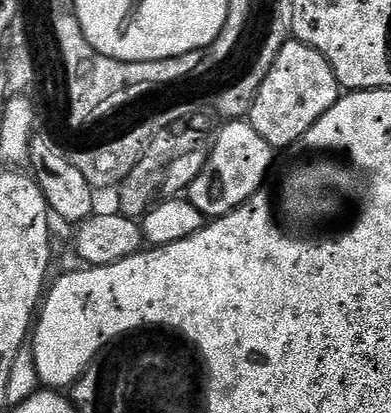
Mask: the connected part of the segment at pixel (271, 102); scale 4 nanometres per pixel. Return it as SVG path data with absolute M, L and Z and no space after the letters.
M291 37L281 53L277 53L277 61L273 61L273 69L269 69L269 77L265 77L261 93L257 93L257 101L253 101L249 122L265 141L269 141L272 149L291 149L329 113L329 109L333 109L340 97L339 82L325 56Z

